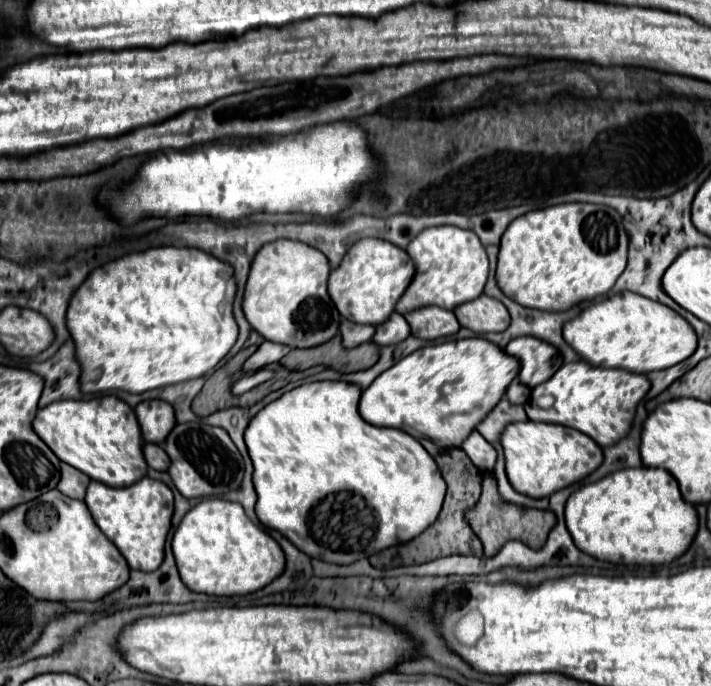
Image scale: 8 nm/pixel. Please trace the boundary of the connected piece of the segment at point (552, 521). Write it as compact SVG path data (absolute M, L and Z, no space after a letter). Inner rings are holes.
M486 474L480 502L476 502L476 508L466 512L466 522L480 538L484 546L484 556L494 556L510 540L520 540L534 550L542 548L550 530L556 526L556 516L550 510L532 510L532 508L522 508L504 502L496 490L496 478L492 474Z

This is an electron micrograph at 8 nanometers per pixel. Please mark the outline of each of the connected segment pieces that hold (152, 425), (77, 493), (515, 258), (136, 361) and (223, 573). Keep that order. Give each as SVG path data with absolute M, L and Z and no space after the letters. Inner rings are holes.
M146 400L136 406L136 416L142 428L142 436L146 442L162 444L168 436L168 430L176 424L176 416L172 406L164 400Z
M62 464L62 478L58 482L58 490L70 498L76 498L76 500L84 500L84 490L88 488L88 482L90 478L72 468L70 464Z
M556 204L542 210L532 210L512 220L508 230L502 234L498 266L496 266L496 282L508 298L514 302L544 310L544 312L564 312L572 306L592 300L596 296L606 294L620 272L624 272L628 262L628 236L622 226L622 216L616 214L614 208L600 204Z
M160 246L132 252L94 268L68 304L68 332L76 346L82 392L126 390L142 394L204 376L228 354L238 338L238 326L232 316L234 294L236 282L232 268L196 248Z
M206 498L182 518L172 538L172 552L182 582L210 596L244 596L284 572L284 552L278 542L254 524L240 504L222 498Z

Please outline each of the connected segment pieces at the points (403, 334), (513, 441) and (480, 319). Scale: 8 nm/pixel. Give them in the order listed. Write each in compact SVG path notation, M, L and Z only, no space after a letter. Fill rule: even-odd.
M394 312L384 324L376 326L376 334L374 334L374 342L378 346L390 346L390 344L398 344L402 340L406 340L410 336L410 326L404 320L402 314Z
M514 422L502 432L502 448L506 456L506 476L514 490L530 498L544 498L568 488L592 474L604 460L602 448L586 434L560 424Z
M486 294L456 306L454 314L464 328L470 328L476 334L502 332L510 326L510 314L506 306L500 300L490 298Z

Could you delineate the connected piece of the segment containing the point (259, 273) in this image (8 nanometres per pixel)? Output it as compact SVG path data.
M296 240L268 242L256 252L242 296L242 310L250 326L270 342L290 348L312 348L328 342L340 326L340 314L332 304L326 282L330 266L326 256Z

